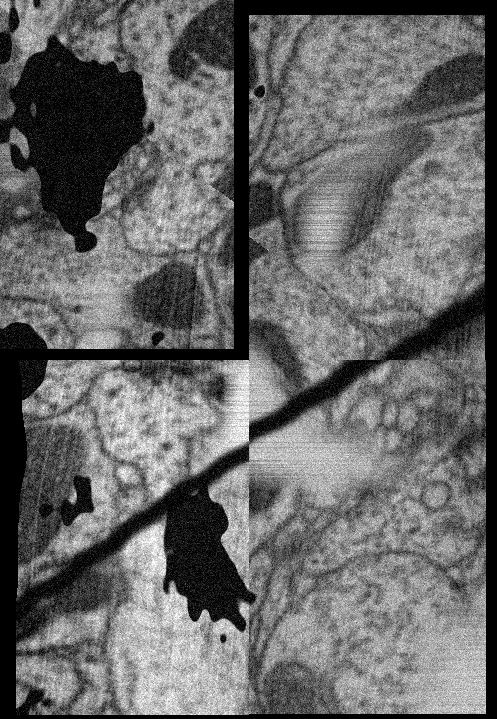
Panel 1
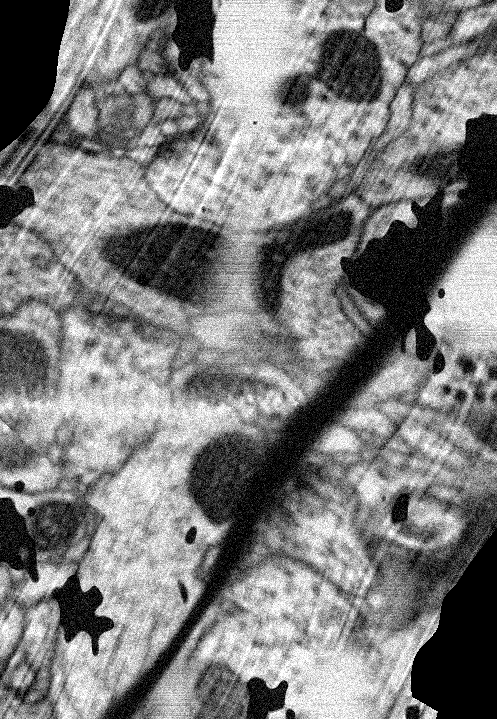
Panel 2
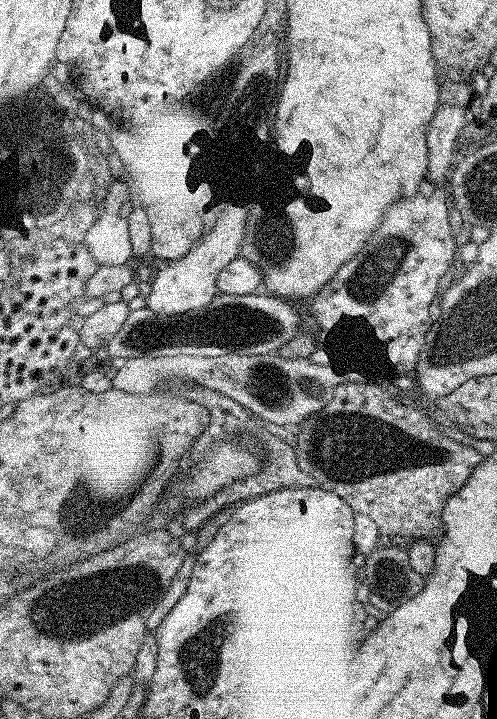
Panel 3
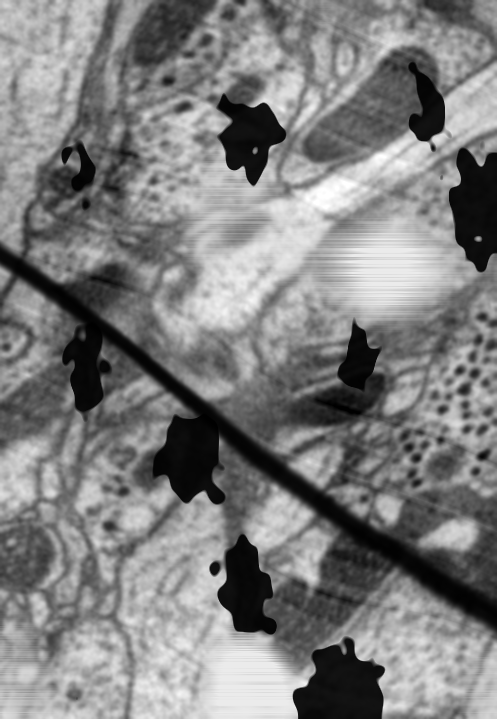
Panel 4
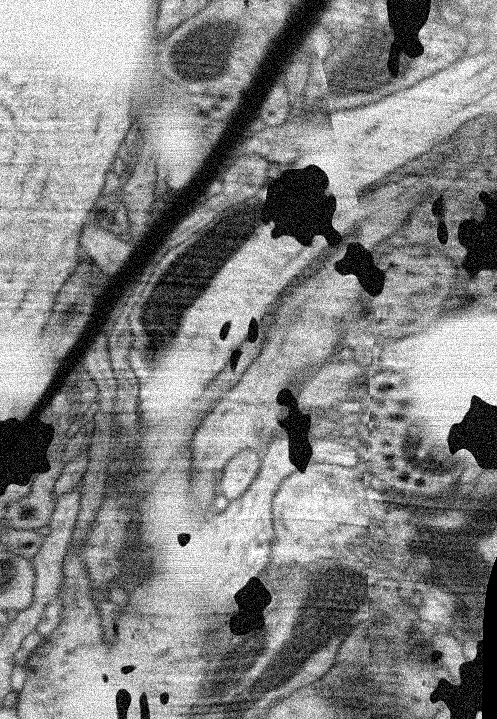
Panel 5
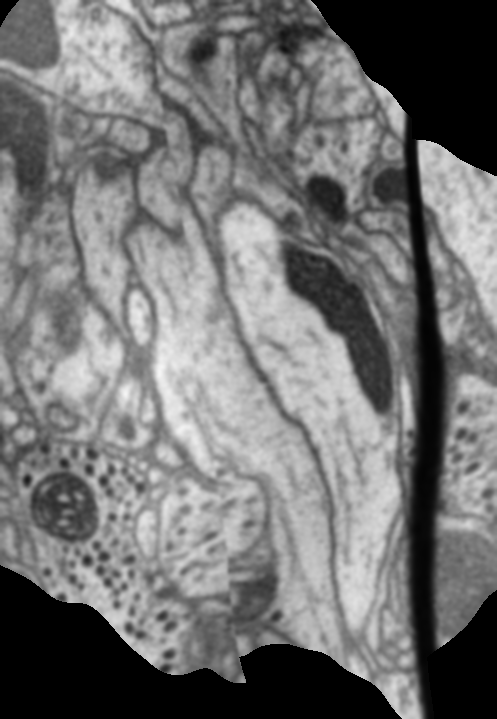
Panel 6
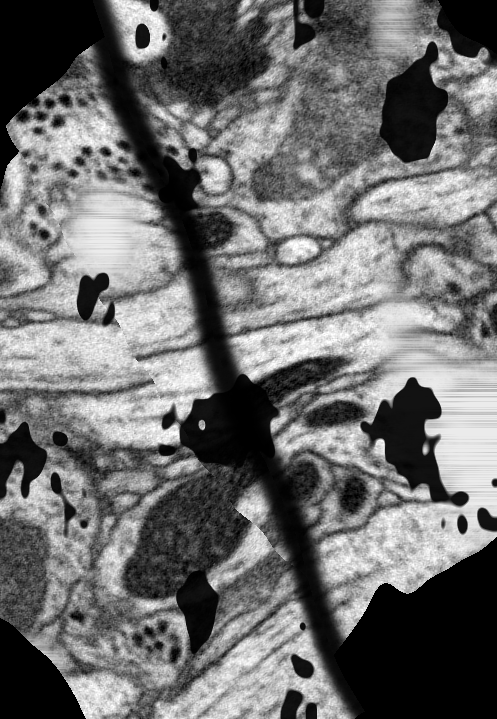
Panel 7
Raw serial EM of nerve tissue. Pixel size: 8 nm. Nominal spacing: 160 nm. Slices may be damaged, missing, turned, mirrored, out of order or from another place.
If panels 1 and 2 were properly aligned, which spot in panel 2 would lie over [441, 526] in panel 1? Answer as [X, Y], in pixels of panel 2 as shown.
[365, 541]

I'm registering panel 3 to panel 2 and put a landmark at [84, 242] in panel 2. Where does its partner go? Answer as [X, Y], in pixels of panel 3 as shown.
[407, 450]

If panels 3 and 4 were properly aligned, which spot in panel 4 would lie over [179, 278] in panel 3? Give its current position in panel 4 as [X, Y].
[322, 465]

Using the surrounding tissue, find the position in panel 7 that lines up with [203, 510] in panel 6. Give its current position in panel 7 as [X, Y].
[162, 266]

